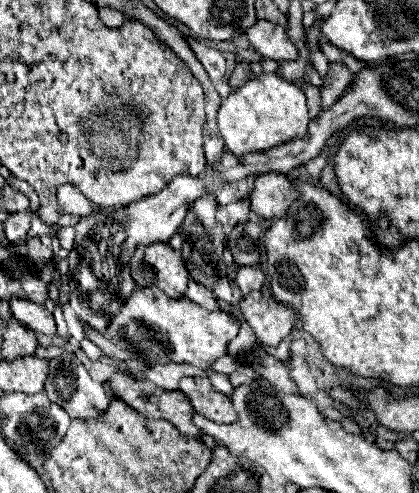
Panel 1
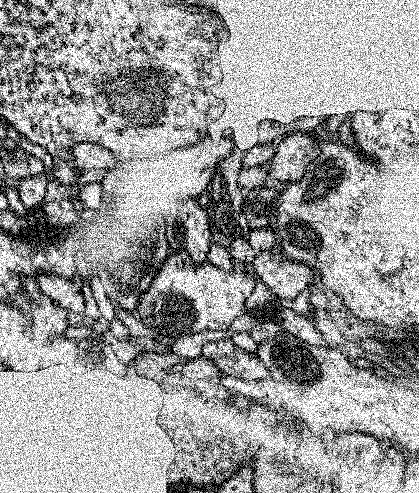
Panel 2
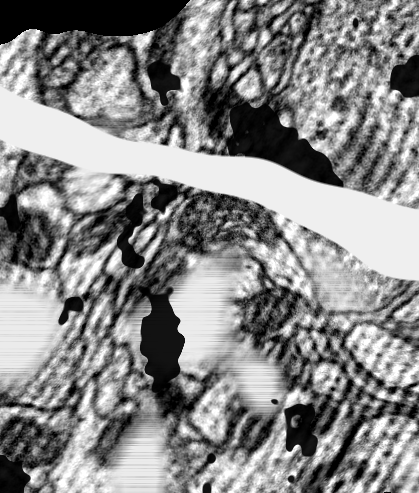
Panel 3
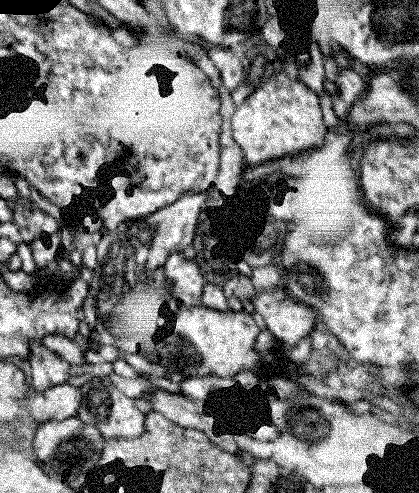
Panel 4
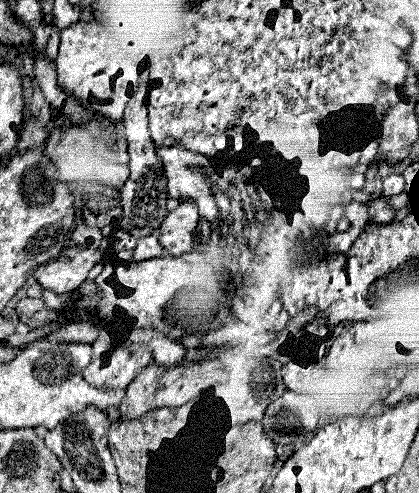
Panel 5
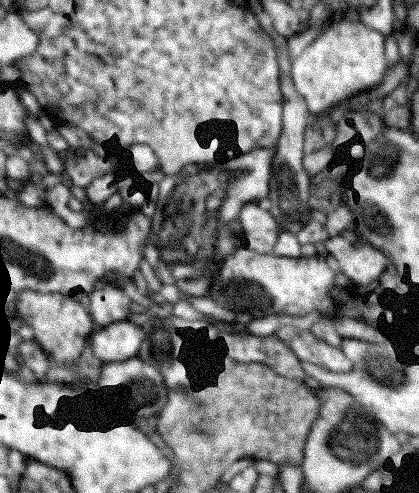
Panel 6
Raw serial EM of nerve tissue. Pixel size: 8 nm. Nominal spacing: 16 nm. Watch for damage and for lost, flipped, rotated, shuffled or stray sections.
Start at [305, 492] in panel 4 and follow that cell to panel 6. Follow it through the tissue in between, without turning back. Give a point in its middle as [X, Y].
[350, 438]

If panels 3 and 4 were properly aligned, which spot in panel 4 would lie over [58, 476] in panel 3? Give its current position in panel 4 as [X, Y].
[321, 479]

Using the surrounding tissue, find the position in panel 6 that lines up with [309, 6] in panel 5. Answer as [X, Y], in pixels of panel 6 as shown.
[112, 4]

